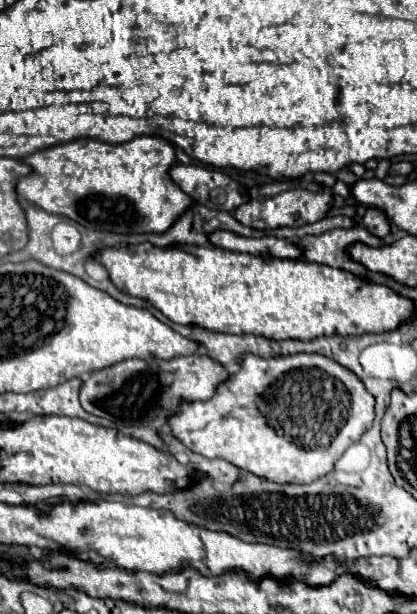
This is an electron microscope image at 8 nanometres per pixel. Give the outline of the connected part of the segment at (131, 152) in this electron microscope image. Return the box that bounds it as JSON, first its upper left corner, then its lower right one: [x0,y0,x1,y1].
[18,135,194,233]

